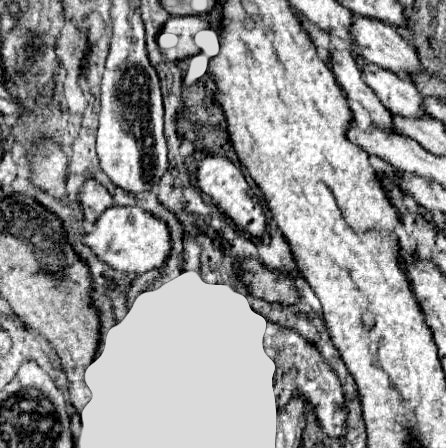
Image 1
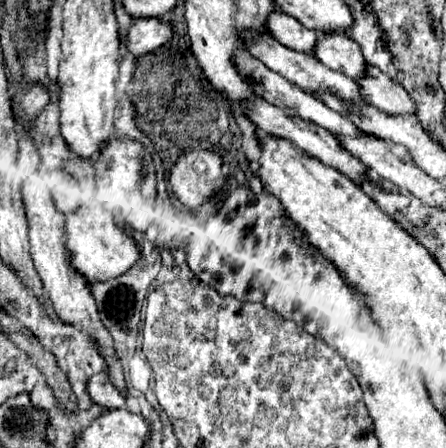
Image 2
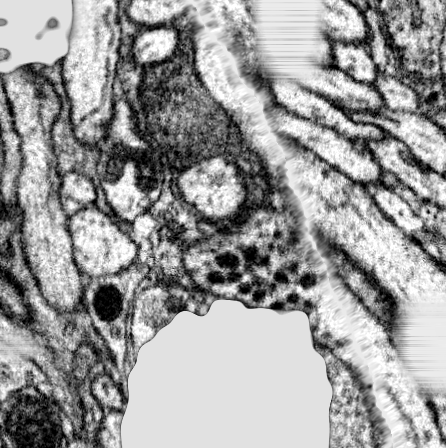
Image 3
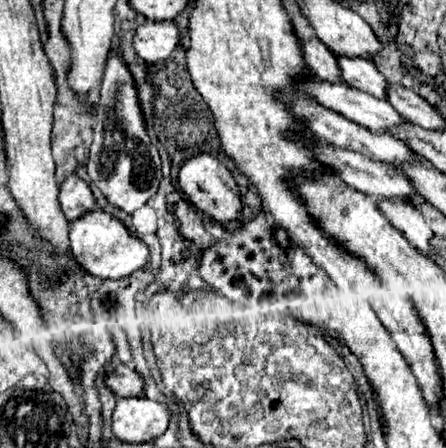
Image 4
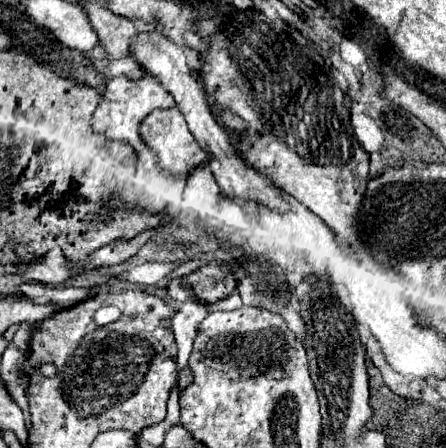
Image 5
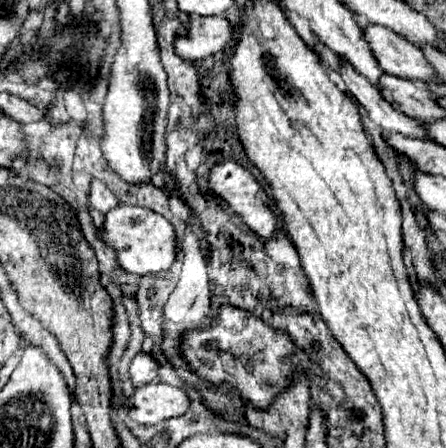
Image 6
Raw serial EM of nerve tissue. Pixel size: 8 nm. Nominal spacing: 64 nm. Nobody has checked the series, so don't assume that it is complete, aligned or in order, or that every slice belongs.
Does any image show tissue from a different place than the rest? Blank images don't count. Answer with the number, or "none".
5

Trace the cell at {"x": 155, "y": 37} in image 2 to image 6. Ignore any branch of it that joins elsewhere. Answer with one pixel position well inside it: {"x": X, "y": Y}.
{"x": 200, "y": 38}

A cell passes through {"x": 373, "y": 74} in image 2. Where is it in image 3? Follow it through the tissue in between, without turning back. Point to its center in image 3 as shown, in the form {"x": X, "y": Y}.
{"x": 399, "y": 96}

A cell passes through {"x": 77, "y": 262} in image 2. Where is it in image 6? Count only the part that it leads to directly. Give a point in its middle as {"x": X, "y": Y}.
{"x": 144, "y": 241}

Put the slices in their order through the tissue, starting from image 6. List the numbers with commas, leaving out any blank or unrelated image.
6, 1, 4, 3, 2

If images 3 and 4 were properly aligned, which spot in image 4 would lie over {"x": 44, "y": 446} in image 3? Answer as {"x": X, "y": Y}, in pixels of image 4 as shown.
{"x": 43, "y": 441}

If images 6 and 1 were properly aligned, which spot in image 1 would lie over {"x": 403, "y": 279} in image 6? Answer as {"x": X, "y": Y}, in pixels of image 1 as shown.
{"x": 409, "y": 275}

